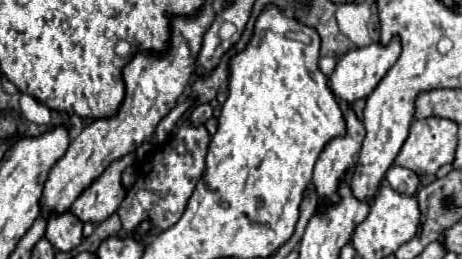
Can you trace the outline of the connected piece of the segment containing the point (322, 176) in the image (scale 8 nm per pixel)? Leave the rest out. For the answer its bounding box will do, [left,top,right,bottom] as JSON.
[313,102,365,202]

